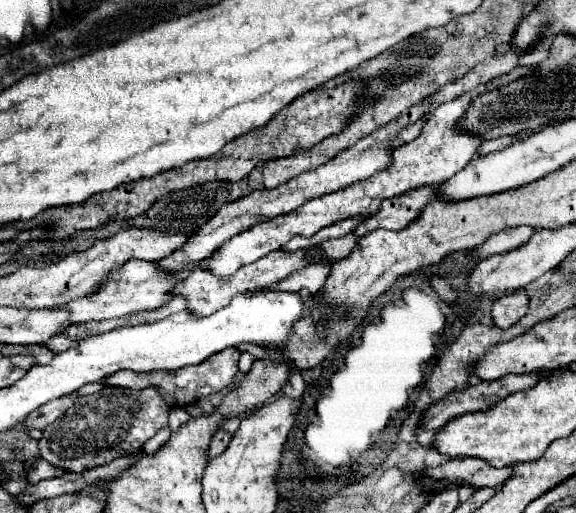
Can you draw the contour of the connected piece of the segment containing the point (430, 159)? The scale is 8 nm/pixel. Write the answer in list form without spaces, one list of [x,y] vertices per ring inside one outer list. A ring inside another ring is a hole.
[[[515,68],[509,76],[503,76],[491,84],[487,84],[485,88],[477,88],[473,92],[473,96],[469,98],[457,98],[453,102],[447,102],[439,108],[435,108],[429,114],[429,122],[425,122],[421,134],[407,144],[401,144],[399,148],[393,150],[393,164],[381,172],[377,172],[375,176],[371,176],[369,180],[361,180],[357,184],[351,184],[349,188],[319,196],[319,198],[311,198],[309,202],[305,202],[303,206],[299,206],[293,212],[287,214],[279,214],[273,220],[265,220],[263,224],[255,224],[253,228],[233,236],[233,240],[227,240],[215,254],[213,258],[207,260],[205,268],[211,270],[217,276],[229,276],[233,272],[237,272],[241,266],[251,264],[255,260],[259,260],[261,256],[279,250],[281,246],[285,246],[293,236],[313,236],[315,232],[319,232],[325,226],[331,226],[337,220],[343,220],[347,216],[357,216],[357,214],[375,214],[377,208],[381,208],[381,202],[391,198],[391,196],[401,196],[409,190],[415,190],[419,186],[425,184],[443,184],[445,180],[453,178],[457,172],[461,172],[461,168],[465,168],[471,160],[473,154],[477,154],[477,148],[485,142],[483,136],[475,134],[475,132],[463,132],[463,128],[459,126],[461,116],[465,114],[465,110],[469,108],[471,100],[475,96],[479,96],[485,90],[495,88],[493,84],[509,84],[517,78],[523,76],[533,76],[535,70],[533,68]]]

